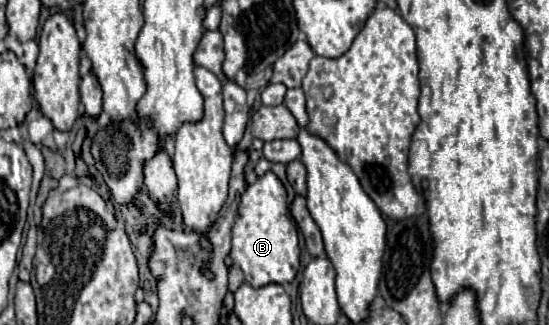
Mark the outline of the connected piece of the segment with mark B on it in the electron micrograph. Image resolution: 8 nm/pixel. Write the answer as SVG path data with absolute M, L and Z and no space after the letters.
M266 171L262 177L258 177L256 183L248 185L242 195L236 213L236 223L232 229L230 259L242 269L244 281L252 287L262 287L268 283L288 283L298 273L298 229L290 219L286 189L272 171Z

